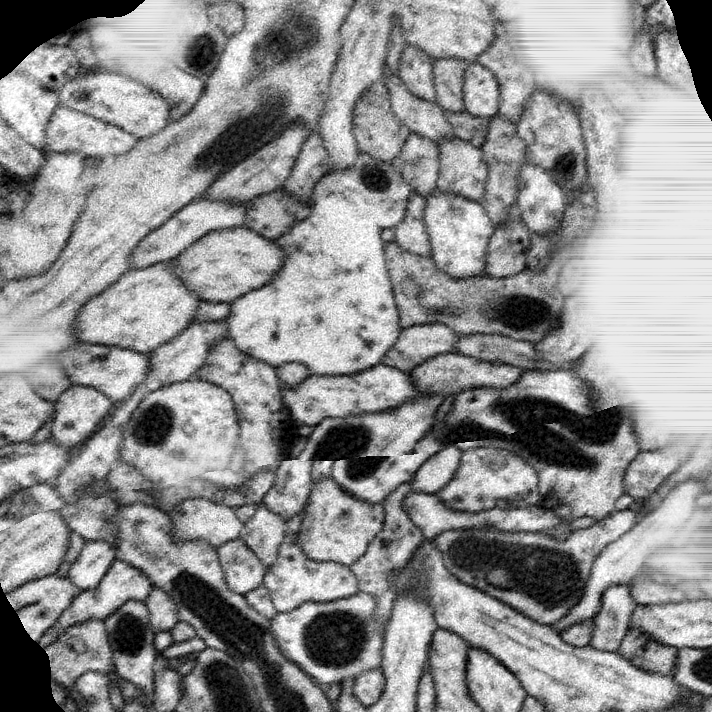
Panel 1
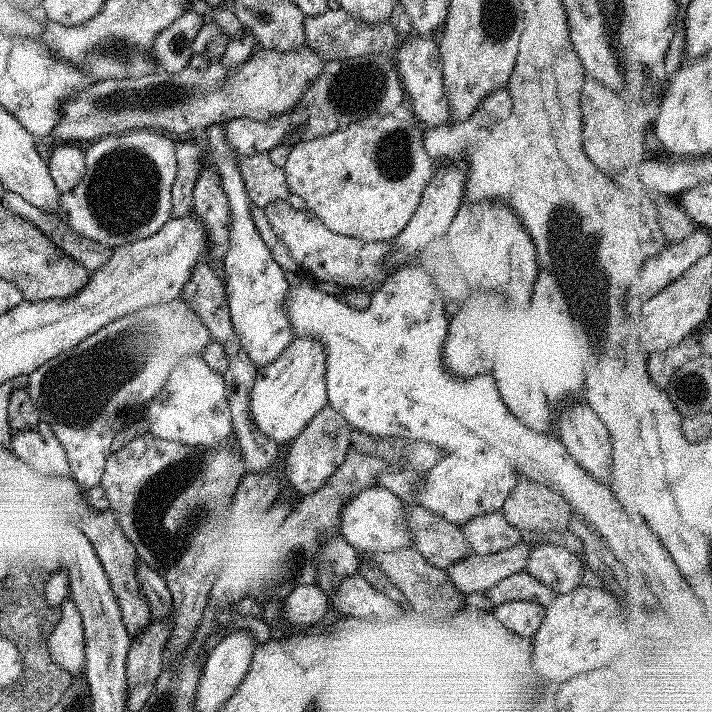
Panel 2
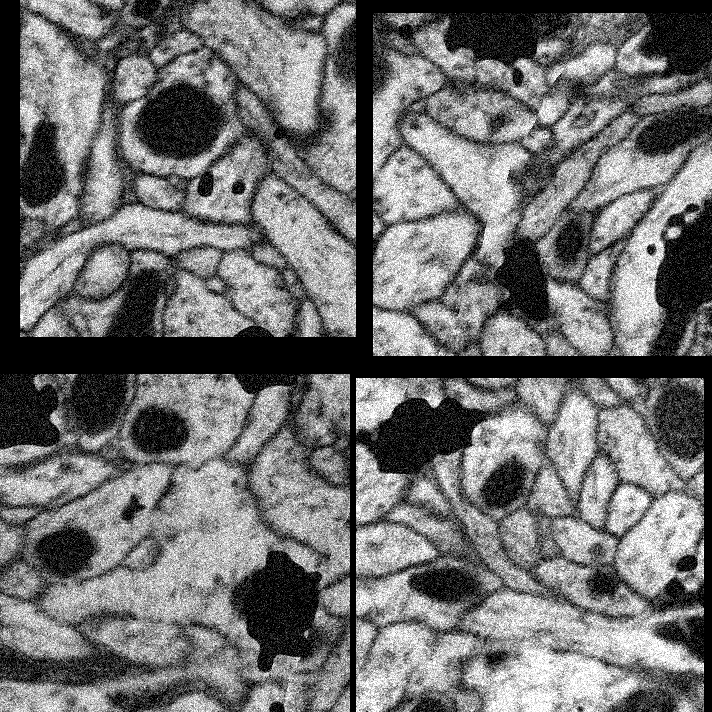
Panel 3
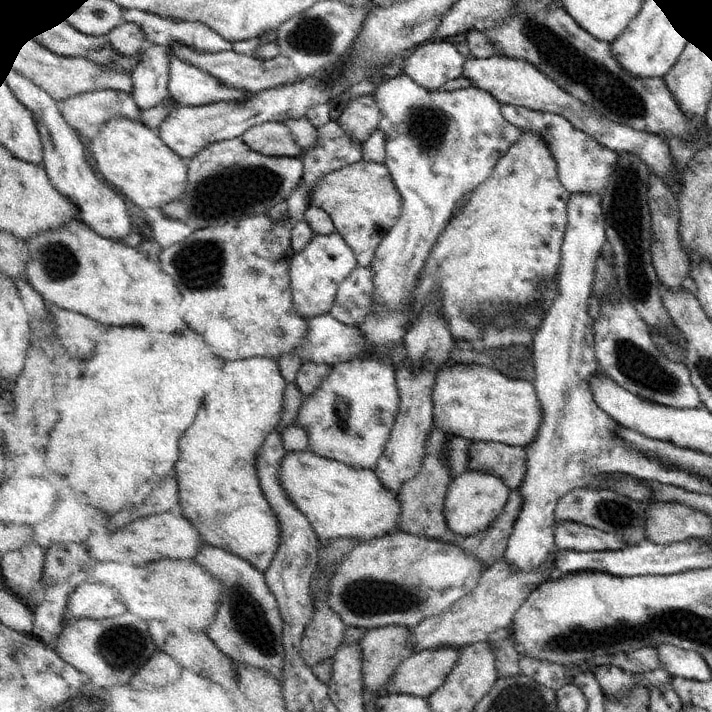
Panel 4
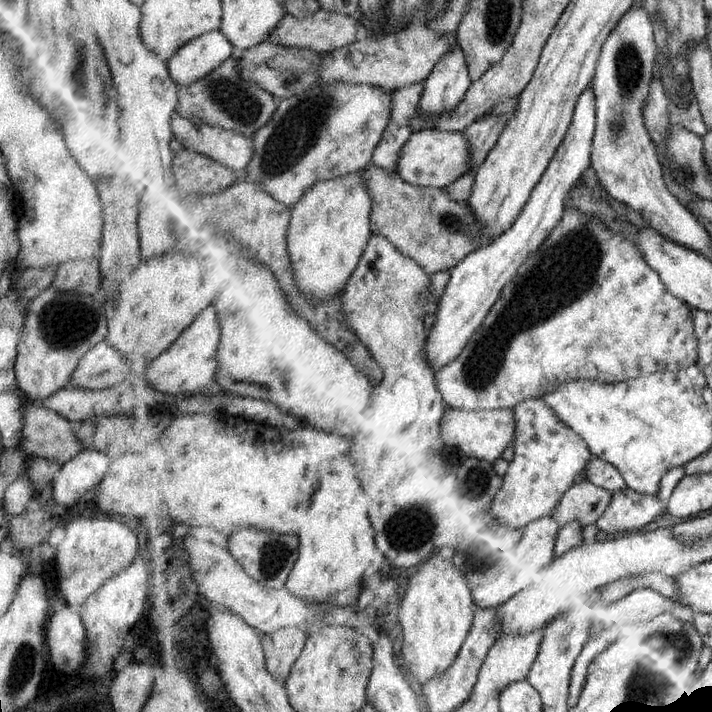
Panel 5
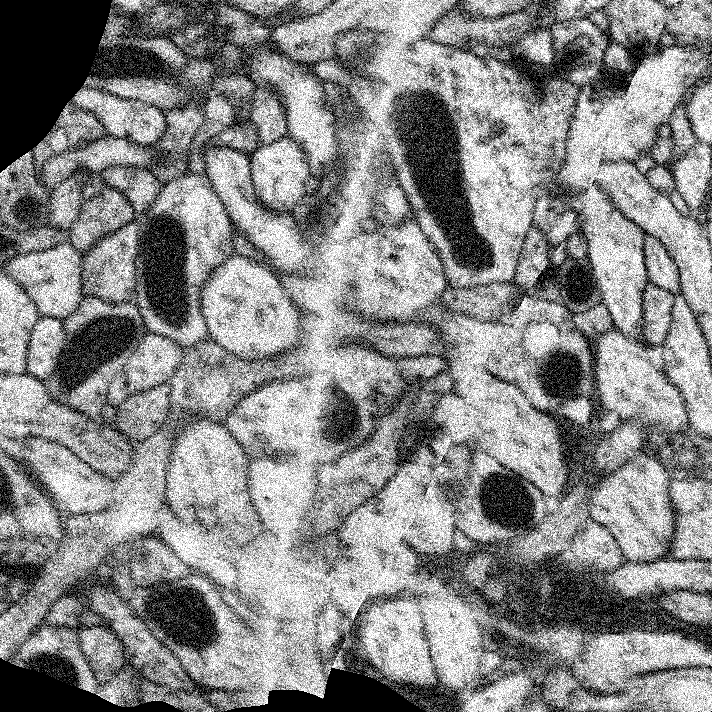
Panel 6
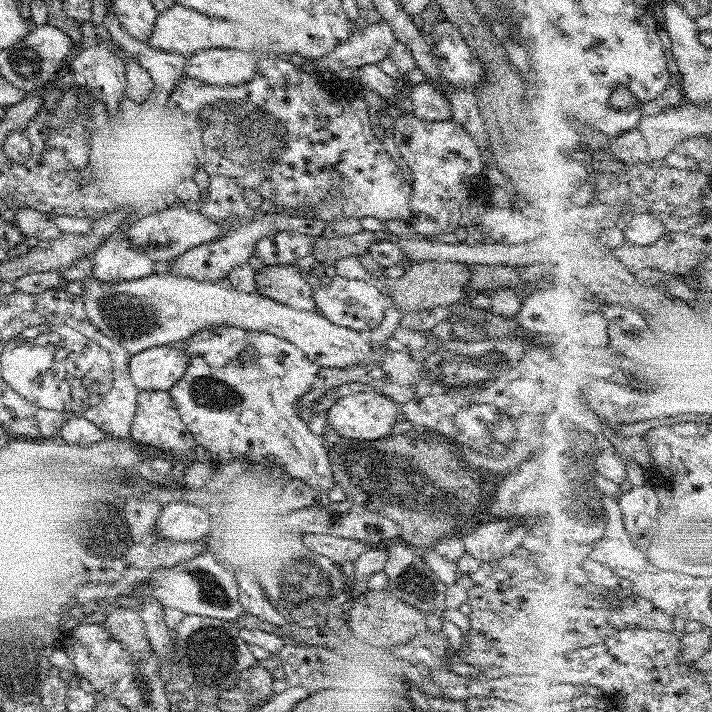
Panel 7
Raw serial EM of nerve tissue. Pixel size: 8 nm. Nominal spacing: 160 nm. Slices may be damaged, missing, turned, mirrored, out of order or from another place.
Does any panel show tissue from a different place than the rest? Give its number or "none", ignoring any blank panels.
7

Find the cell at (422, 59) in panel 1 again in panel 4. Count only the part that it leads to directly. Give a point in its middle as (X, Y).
(345, 690)

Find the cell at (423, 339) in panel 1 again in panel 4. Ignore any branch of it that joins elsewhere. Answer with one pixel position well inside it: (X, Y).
(507, 463)

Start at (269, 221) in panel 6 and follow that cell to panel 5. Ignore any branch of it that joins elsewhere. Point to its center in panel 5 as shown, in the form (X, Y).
(441, 90)

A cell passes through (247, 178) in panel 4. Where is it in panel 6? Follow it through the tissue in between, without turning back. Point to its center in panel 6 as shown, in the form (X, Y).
(657, 305)

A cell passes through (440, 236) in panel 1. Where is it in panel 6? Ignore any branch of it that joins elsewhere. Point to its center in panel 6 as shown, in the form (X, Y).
(278, 173)

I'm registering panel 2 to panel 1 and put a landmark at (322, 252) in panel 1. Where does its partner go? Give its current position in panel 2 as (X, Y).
(458, 397)

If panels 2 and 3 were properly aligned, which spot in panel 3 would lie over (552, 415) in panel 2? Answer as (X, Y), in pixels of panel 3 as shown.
(433, 575)

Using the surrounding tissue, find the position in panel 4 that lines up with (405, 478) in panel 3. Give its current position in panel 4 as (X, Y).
(319, 507)

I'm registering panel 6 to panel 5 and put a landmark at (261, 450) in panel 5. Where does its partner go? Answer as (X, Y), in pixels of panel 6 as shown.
(404, 486)

